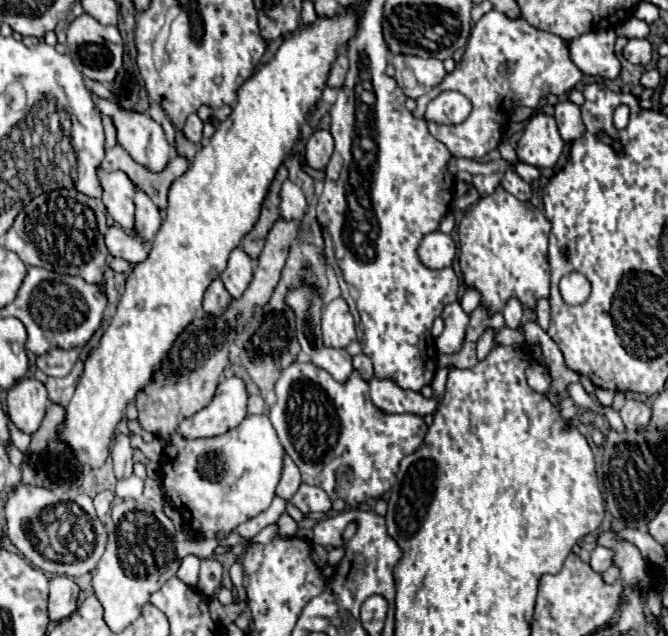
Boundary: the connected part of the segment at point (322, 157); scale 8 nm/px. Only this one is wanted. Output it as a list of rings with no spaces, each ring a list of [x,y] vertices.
[[[318,130],[306,142],[306,160],[314,170],[324,170],[334,152],[334,138],[328,130]]]

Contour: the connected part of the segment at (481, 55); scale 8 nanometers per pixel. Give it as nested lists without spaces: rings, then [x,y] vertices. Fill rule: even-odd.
[[[492,8],[488,14],[484,14],[474,26],[472,26],[472,34],[470,34],[470,40],[466,44],[466,52],[462,56],[462,60],[456,64],[454,72],[446,74],[446,78],[434,86],[428,94],[420,96],[416,100],[416,110],[412,112],[416,118],[424,118],[424,112],[426,112],[426,106],[430,100],[434,100],[440,92],[446,92],[446,90],[456,90],[464,96],[468,96],[468,100],[472,102],[472,112],[470,116],[460,122],[460,124],[434,124],[434,122],[428,122],[428,132],[440,140],[448,152],[452,156],[458,156],[458,158],[470,158],[470,160],[480,160],[482,156],[486,156],[488,152],[496,150],[500,140],[502,140],[502,116],[504,120],[508,119],[508,112],[516,106],[530,106],[530,108],[536,108],[540,98],[546,98],[550,92],[556,94],[556,96],[564,96],[568,94],[580,80],[582,80],[582,72],[580,68],[576,68],[576,64],[570,60],[570,42],[552,34],[552,32],[546,32],[546,30],[538,30],[534,26],[530,26],[524,18],[510,18],[506,16],[504,12],[498,12],[496,8]]]

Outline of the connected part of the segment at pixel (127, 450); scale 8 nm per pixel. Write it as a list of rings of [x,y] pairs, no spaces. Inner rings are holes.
[[[118,432],[114,436],[114,446],[110,450],[110,456],[114,460],[114,472],[116,472],[116,478],[128,478],[132,476],[132,446],[130,446],[130,438],[122,432]]]

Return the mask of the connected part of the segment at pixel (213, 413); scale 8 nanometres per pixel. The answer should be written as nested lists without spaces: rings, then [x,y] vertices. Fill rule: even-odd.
[[[238,376],[224,378],[218,384],[214,400],[196,412],[196,416],[186,418],[178,432],[186,440],[222,436],[236,428],[248,416],[248,390],[246,382]]]

